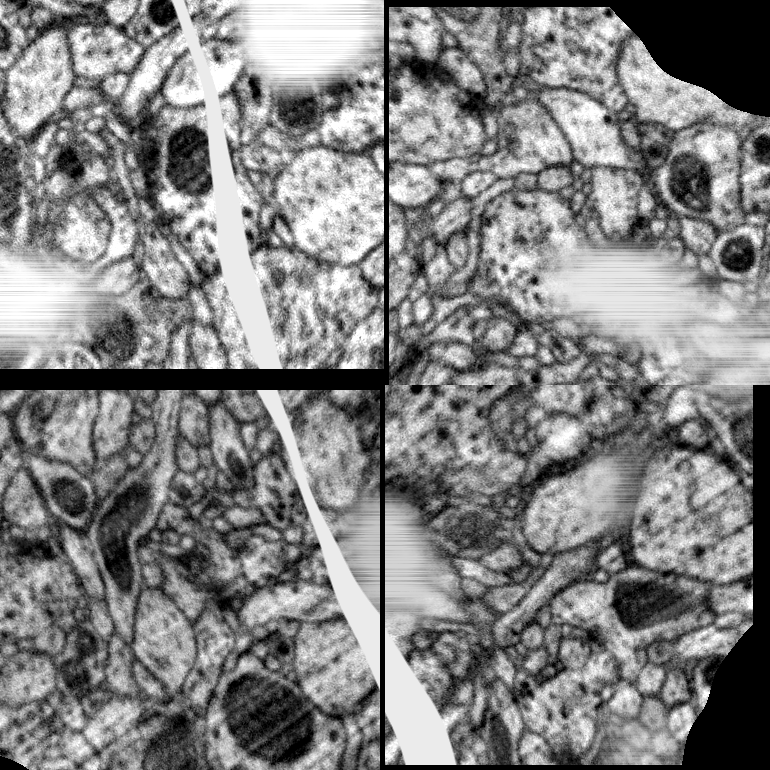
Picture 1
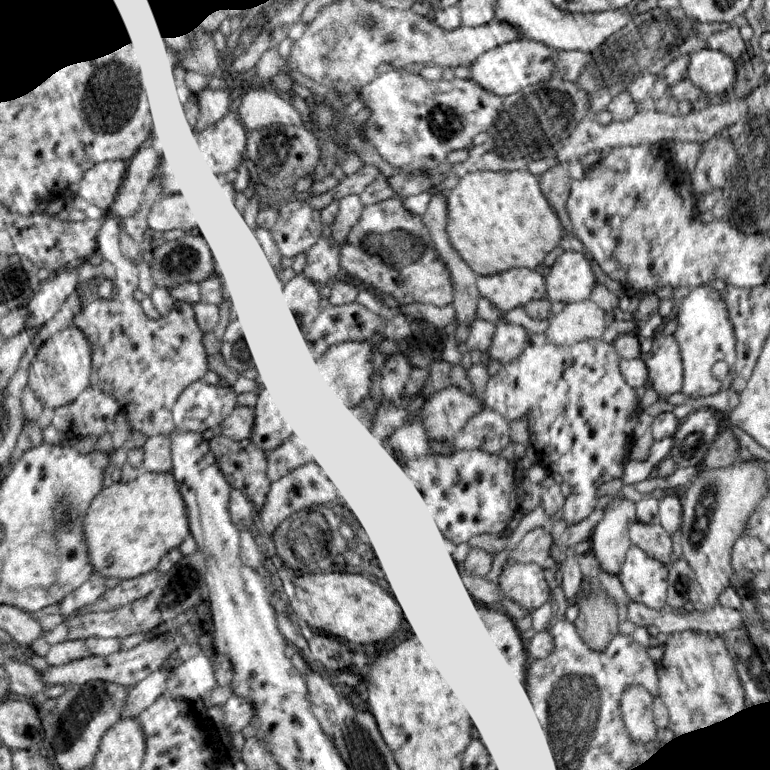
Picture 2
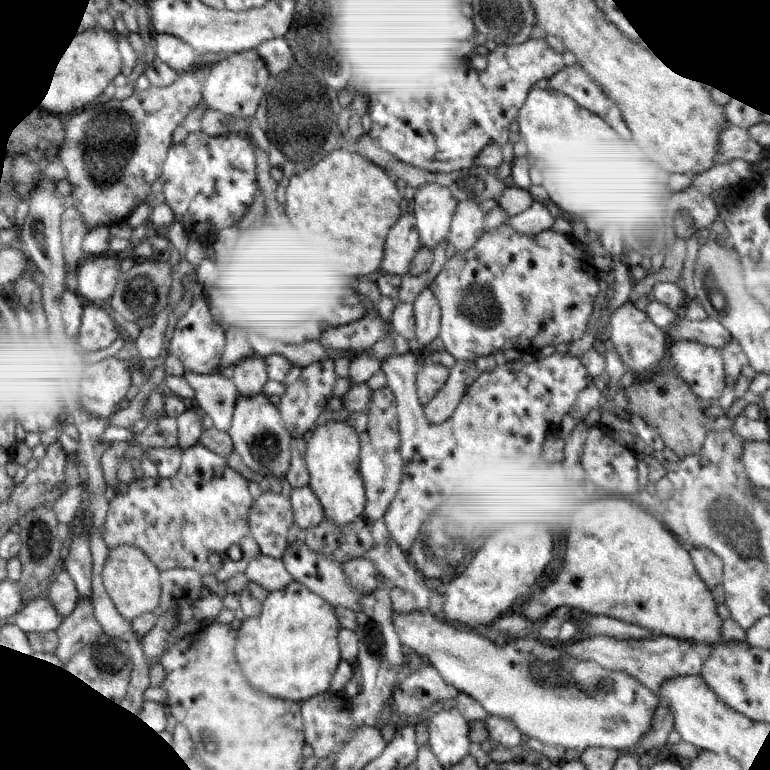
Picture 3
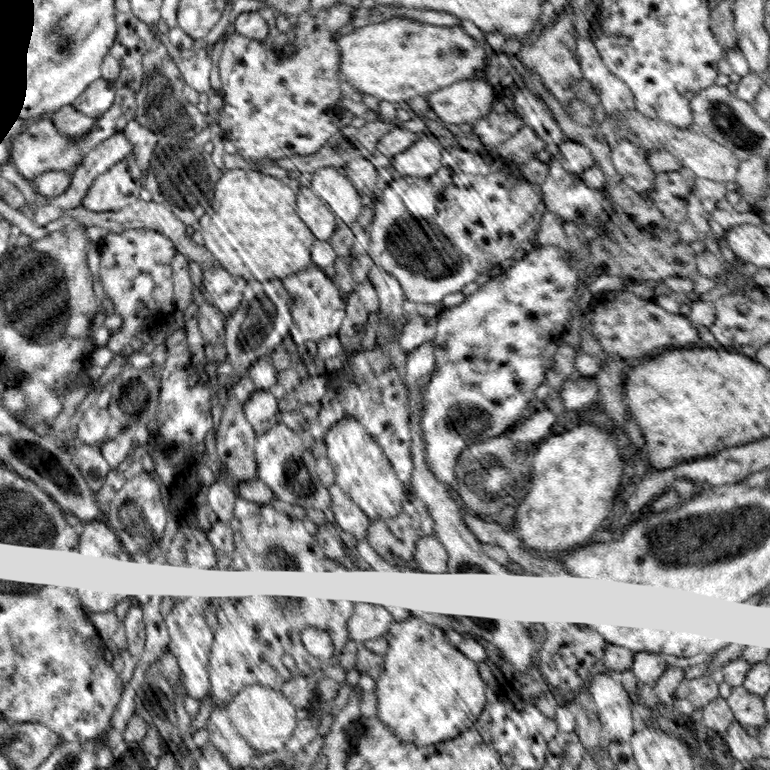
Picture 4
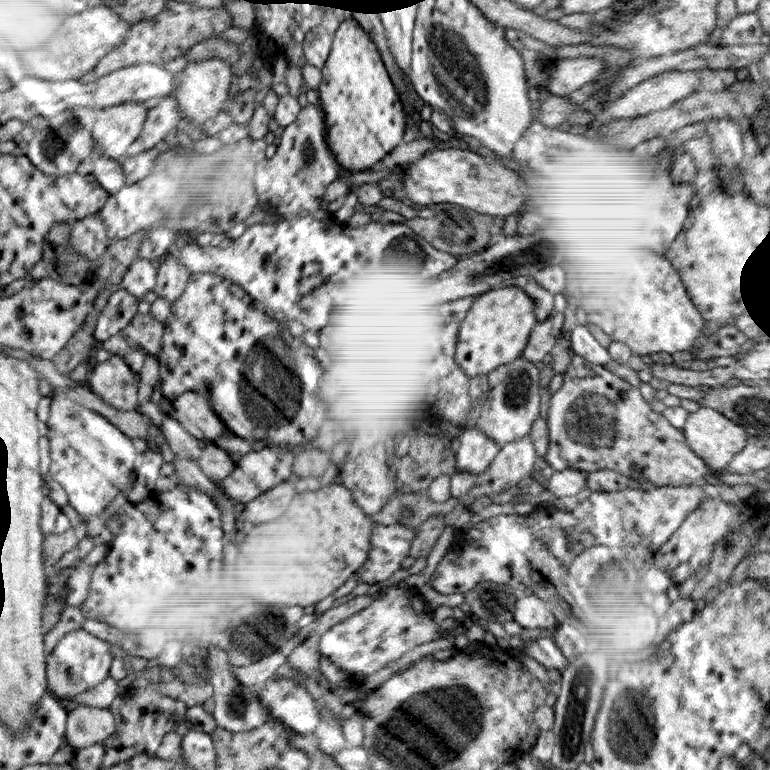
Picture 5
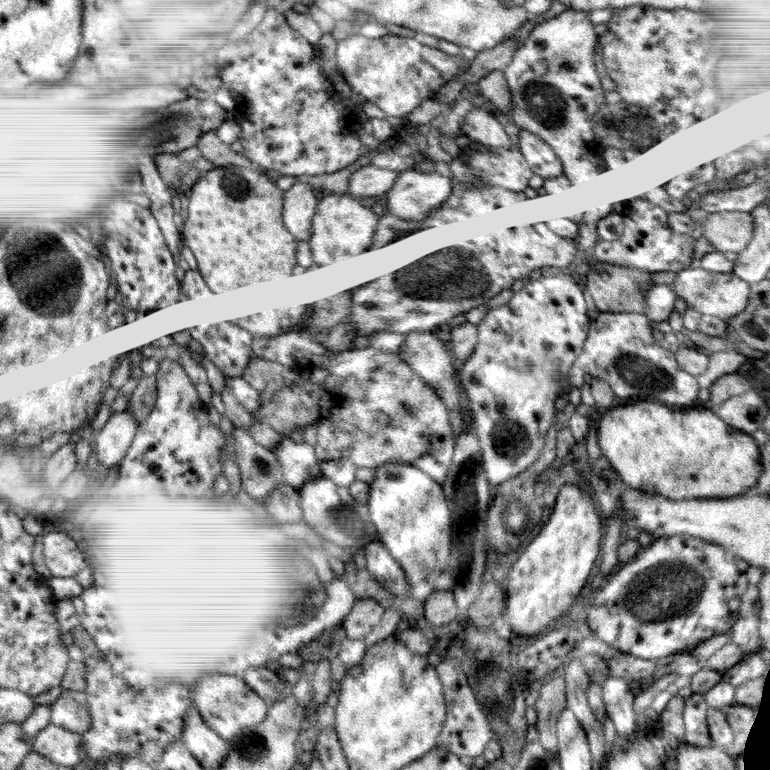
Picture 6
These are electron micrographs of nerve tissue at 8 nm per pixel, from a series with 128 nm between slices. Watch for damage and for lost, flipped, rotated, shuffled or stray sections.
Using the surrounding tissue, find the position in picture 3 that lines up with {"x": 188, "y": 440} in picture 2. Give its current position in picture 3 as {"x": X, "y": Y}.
{"x": 282, "y": 549}

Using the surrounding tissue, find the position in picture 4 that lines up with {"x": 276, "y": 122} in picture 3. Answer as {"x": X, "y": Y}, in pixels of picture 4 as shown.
{"x": 168, "y": 188}

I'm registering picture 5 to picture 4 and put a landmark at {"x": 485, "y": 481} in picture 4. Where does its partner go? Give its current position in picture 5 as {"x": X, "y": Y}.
{"x": 455, "y": 231}

